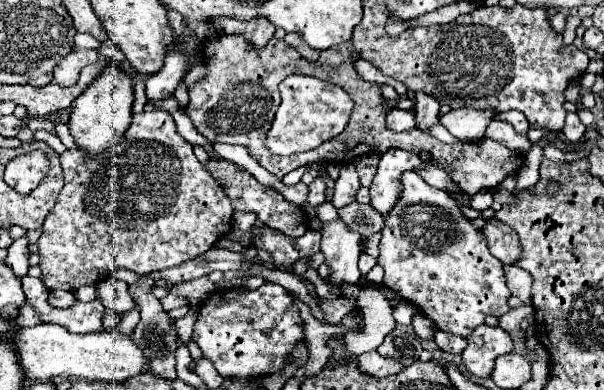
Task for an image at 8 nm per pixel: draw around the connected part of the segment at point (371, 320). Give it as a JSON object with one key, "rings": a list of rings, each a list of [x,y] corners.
{"rings":[[[362,288],[358,294],[358,306],[364,312],[364,322],[366,330],[356,334],[356,332],[346,332],[346,348],[348,354],[344,356],[350,360],[352,356],[360,356],[368,350],[376,350],[386,334],[396,326],[394,316],[392,316],[392,306],[384,298],[384,294],[376,288]]]}

